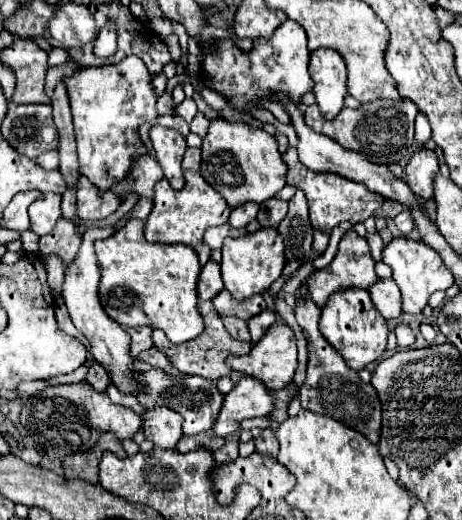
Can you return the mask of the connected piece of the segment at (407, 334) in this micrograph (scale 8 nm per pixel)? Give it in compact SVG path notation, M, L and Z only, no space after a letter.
M398 324L394 329L394 333L397 338L397 344L401 347L410 346L415 342L415 334L409 326Z

